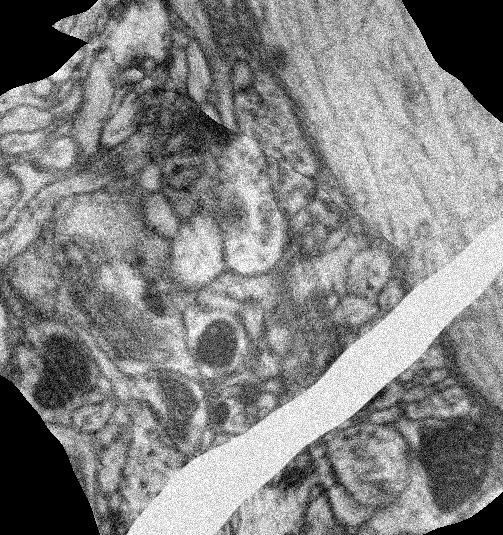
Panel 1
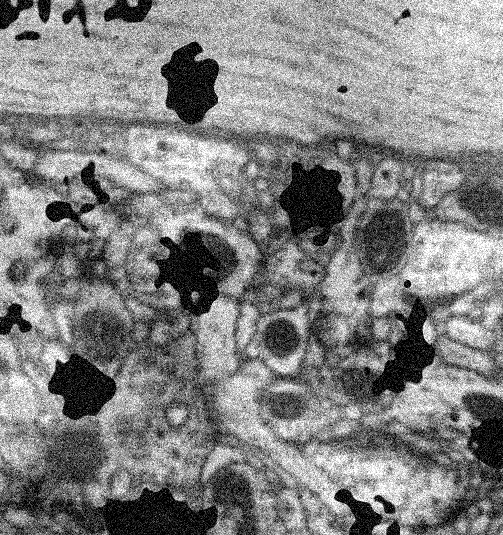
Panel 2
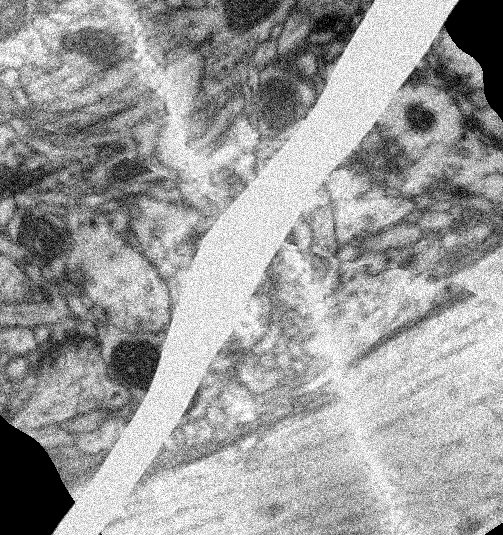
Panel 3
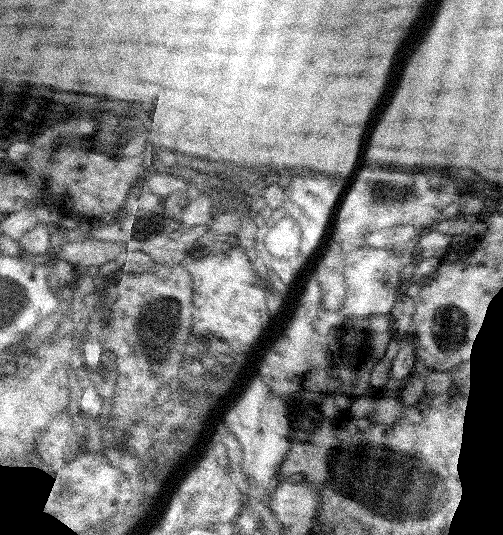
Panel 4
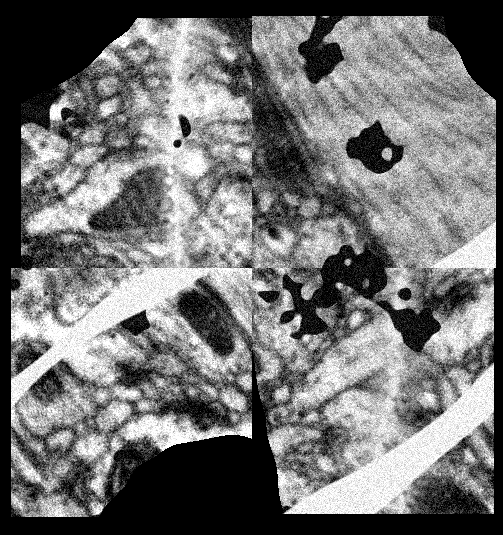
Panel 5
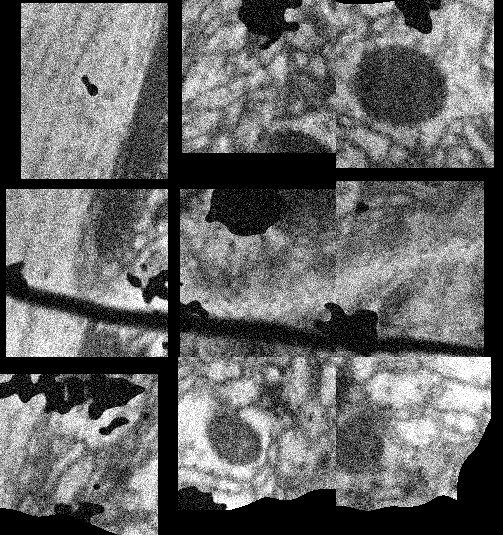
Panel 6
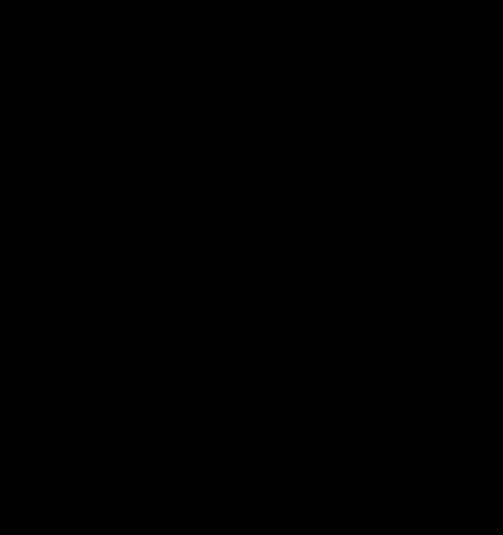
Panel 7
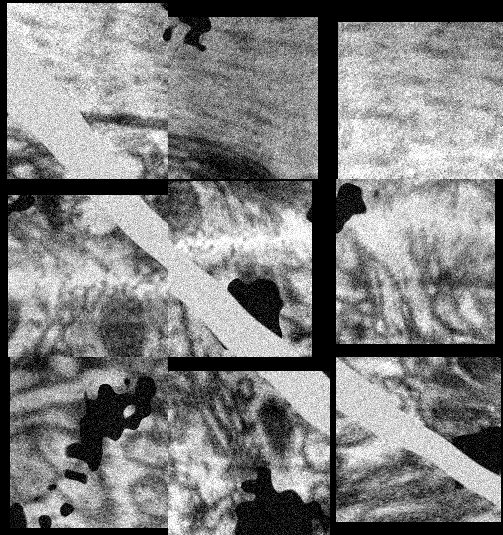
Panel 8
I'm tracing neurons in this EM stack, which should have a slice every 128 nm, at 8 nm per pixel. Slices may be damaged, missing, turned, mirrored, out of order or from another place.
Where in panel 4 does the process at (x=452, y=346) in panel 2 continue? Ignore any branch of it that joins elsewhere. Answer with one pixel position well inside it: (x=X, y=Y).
(x=88, y=254)

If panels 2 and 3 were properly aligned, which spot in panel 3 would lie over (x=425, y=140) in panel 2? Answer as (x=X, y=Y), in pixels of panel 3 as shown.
(x=178, y=494)

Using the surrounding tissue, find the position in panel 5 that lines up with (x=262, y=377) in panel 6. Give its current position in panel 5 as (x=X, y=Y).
(x=74, y=441)

